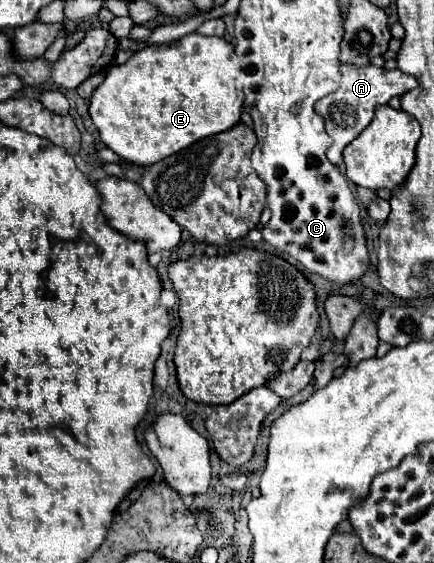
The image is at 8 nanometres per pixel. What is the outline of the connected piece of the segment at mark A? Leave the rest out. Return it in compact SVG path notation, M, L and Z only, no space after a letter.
M341 65L341 83L339 83L339 89L333 91L331 95L319 99L315 103L315 113L323 117L325 121L325 131L327 135L333 139L333 145L329 147L327 151L327 159L333 163L333 165L339 165L343 159L341 159L341 153L343 149L371 123L373 119L373 111L379 105L387 105L387 101L395 95L403 95L407 93L409 89L413 89L415 85L415 77L411 75L405 75L405 73L399 73L399 69L395 71L387 71L387 69L379 69L379 67L373 67L373 65L365 65L365 67L357 67L357 65Z

